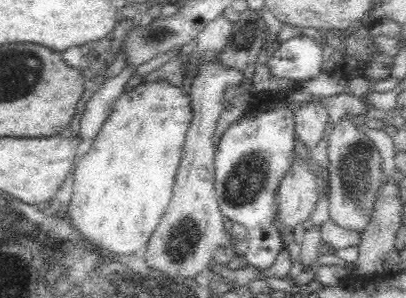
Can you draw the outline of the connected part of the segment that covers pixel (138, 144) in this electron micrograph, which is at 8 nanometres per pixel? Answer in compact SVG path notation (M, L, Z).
M167 81L138 84L128 93L122 92L91 149L77 160L72 173L72 198L67 213L73 230L102 251L117 256L140 254L169 205L192 118L190 96Z

